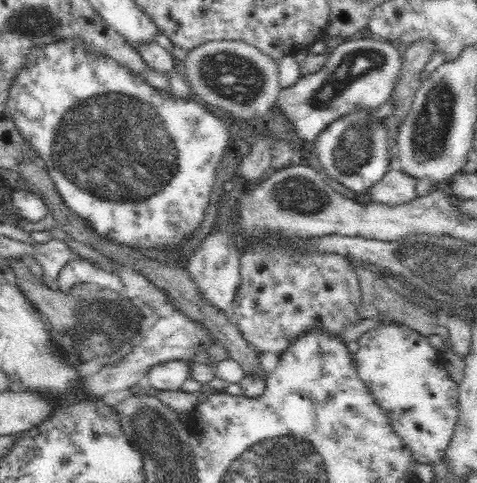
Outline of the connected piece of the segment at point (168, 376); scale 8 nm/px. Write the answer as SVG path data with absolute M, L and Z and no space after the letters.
M179 360L167 361L152 366L145 375L144 383L151 388L177 390L188 379L189 366Z

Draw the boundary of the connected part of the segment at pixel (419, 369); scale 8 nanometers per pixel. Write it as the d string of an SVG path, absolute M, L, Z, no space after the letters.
M384 325L384 328L378 328L377 326L363 334L359 340L360 349L355 355L356 365L358 365L358 372L360 378L365 380L366 385L372 389L374 397L378 400L378 405L384 409L384 412L390 417L392 426L397 432L402 442L413 450L414 459L420 464L434 465L438 463L442 456L446 456L448 447L452 442L454 436L455 426L458 424L459 419L459 385L448 375L446 370L446 361L442 356L438 355L438 352L427 341L427 338L421 336L418 332L411 330L407 325Z

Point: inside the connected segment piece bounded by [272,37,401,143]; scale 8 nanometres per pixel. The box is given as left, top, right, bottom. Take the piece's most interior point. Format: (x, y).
(364, 71)

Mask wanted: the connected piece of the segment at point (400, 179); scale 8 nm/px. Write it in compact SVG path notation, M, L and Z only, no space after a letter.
M393 167L376 184L363 192L371 203L399 205L415 198L415 182Z

